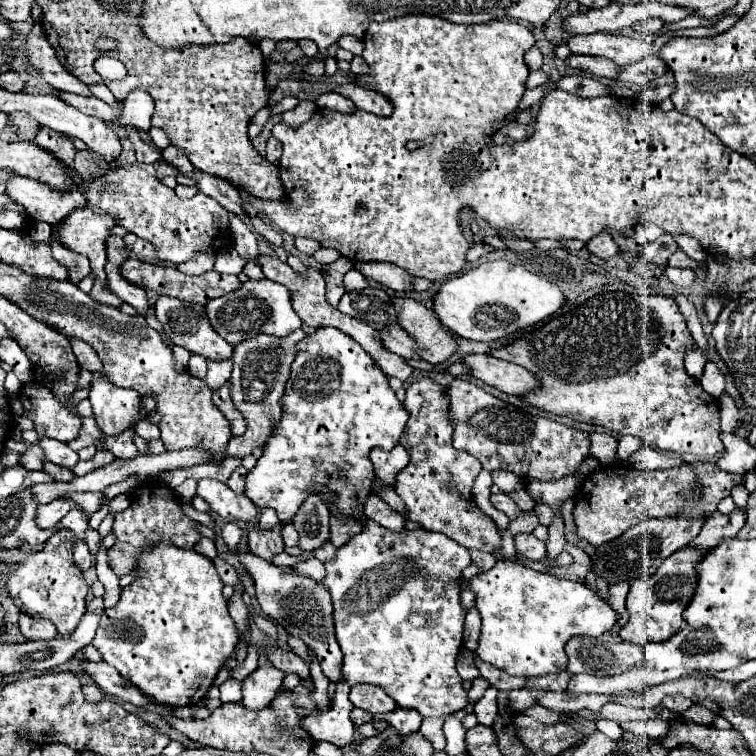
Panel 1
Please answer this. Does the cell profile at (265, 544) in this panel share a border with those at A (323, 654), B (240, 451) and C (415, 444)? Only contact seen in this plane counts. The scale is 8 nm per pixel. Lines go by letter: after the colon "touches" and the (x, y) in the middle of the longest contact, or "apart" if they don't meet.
A: touches (257, 555)
B: apart
C: apart

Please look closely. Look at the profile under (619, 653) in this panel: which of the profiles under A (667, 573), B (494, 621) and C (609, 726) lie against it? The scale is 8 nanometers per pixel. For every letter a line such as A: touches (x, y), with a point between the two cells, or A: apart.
A: touches (632, 643)
B: touches (568, 640)
C: apart

